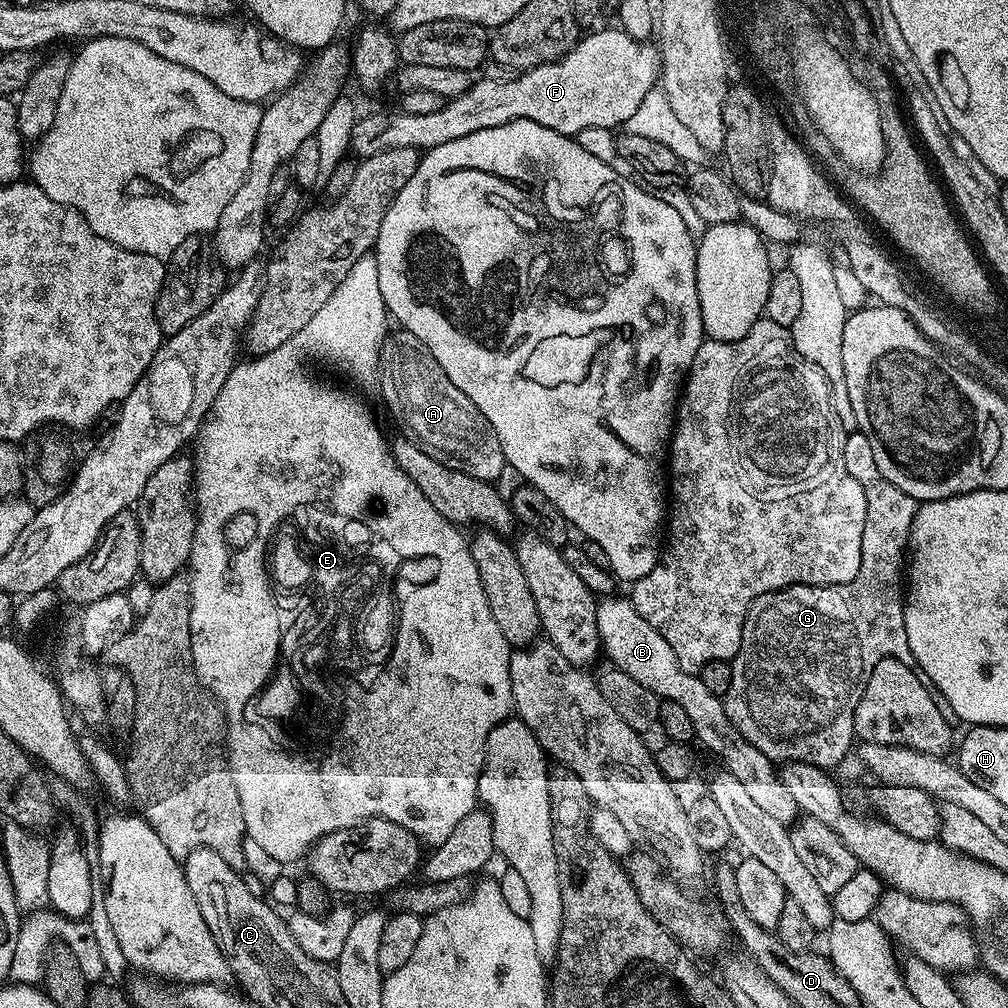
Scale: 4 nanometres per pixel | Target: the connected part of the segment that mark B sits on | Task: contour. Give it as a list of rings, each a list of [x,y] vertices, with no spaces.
[[[613,594],[601,599],[596,606],[596,617],[598,618],[598,634],[600,635],[600,646],[605,657],[609,656],[611,667],[617,668],[619,672],[630,674],[634,682],[642,682],[646,690],[650,690],[661,701],[673,700],[690,714],[690,722],[694,725],[694,737],[704,748],[709,748],[714,755],[720,756],[723,767],[734,778],[738,778],[748,797],[761,808],[764,813],[771,814],[776,821],[785,826],[791,825],[797,819],[798,809],[790,790],[782,786],[780,777],[773,765],[730,722],[730,718],[724,709],[724,701],[721,697],[710,694],[705,684],[695,672],[682,670],[682,666],[676,661],[674,650],[670,650],[670,642],[638,614],[636,607],[632,605],[631,599]]]

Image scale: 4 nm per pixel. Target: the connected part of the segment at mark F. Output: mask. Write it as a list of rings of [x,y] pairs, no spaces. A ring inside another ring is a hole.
[[[616,26],[604,28],[601,32],[596,31],[581,35],[573,48],[555,64],[530,68],[526,72],[513,75],[513,80],[477,79],[465,93],[449,99],[434,114],[406,114],[401,111],[397,116],[392,112],[361,115],[353,126],[351,151],[357,152],[357,157],[363,158],[391,148],[427,150],[434,146],[442,146],[442,142],[454,142],[454,138],[466,138],[466,134],[490,130],[494,126],[502,126],[515,120],[538,122],[538,126],[550,126],[550,130],[558,130],[573,138],[586,127],[619,129],[627,125],[630,114],[638,110],[642,98],[646,98],[646,94],[650,94],[650,90],[657,87],[661,69],[660,50],[655,43],[650,44],[651,42],[645,42],[643,39],[631,37]]]

